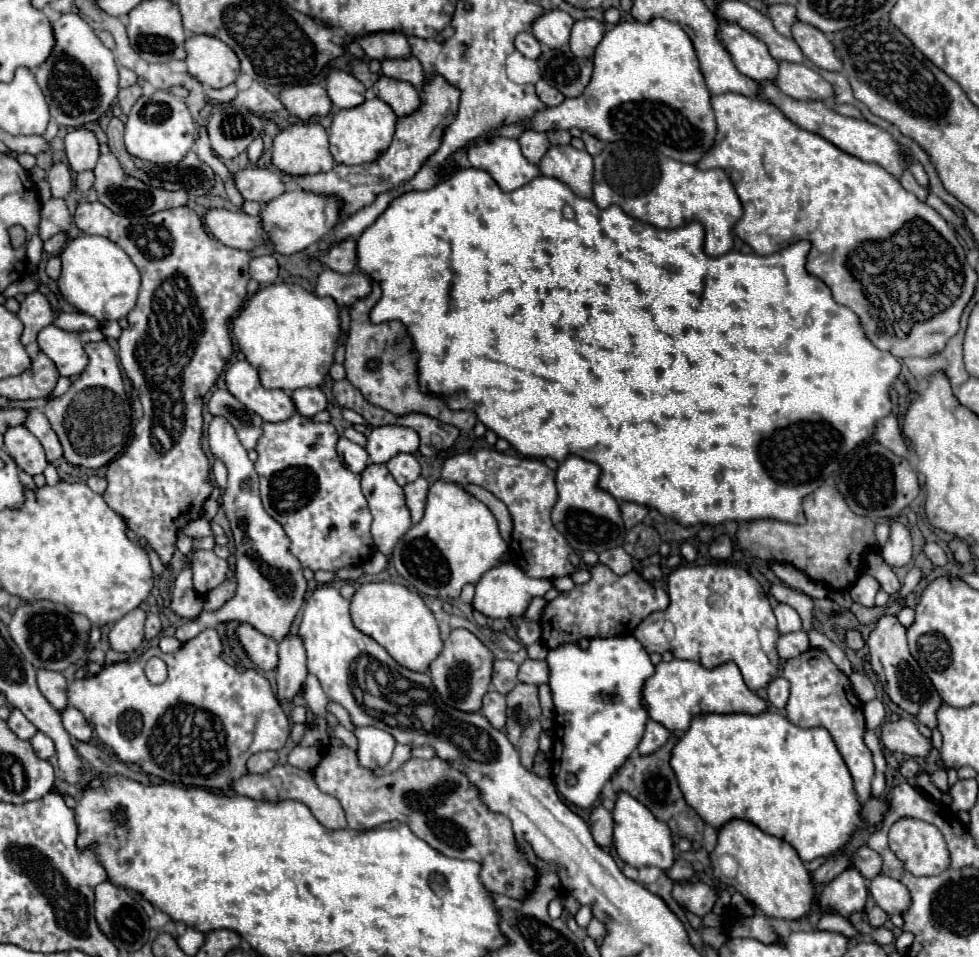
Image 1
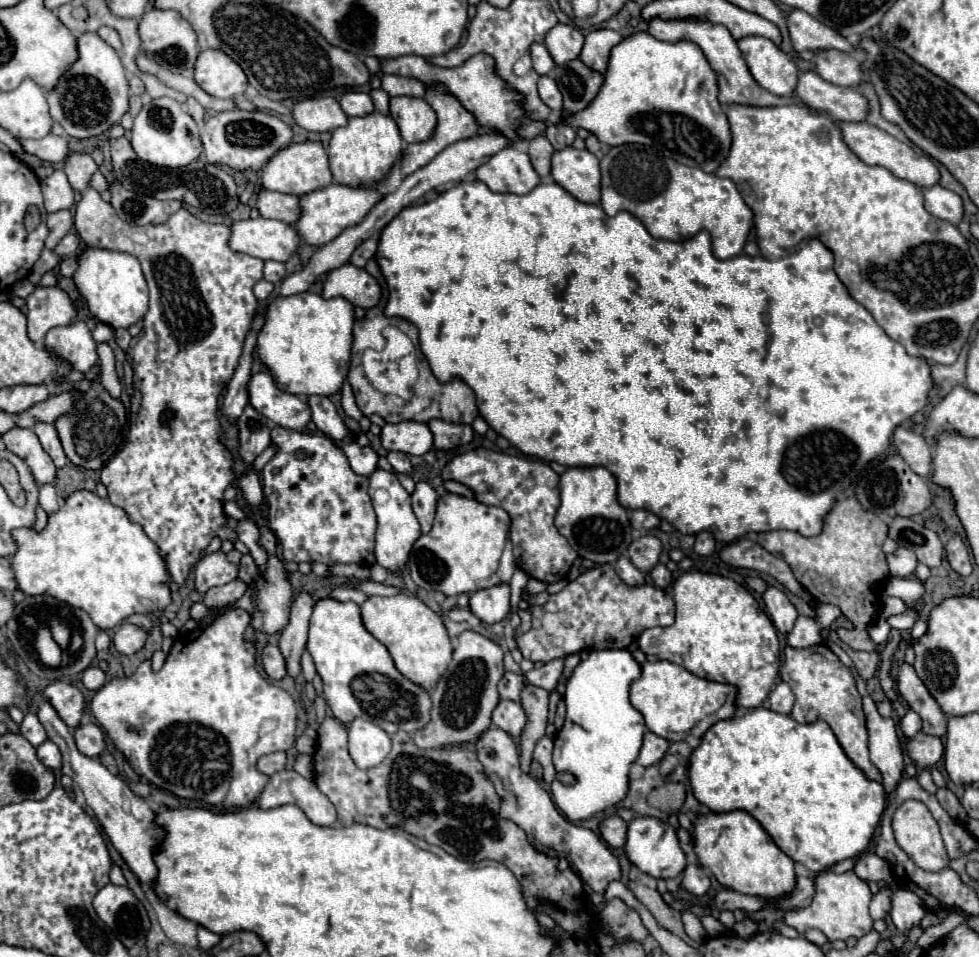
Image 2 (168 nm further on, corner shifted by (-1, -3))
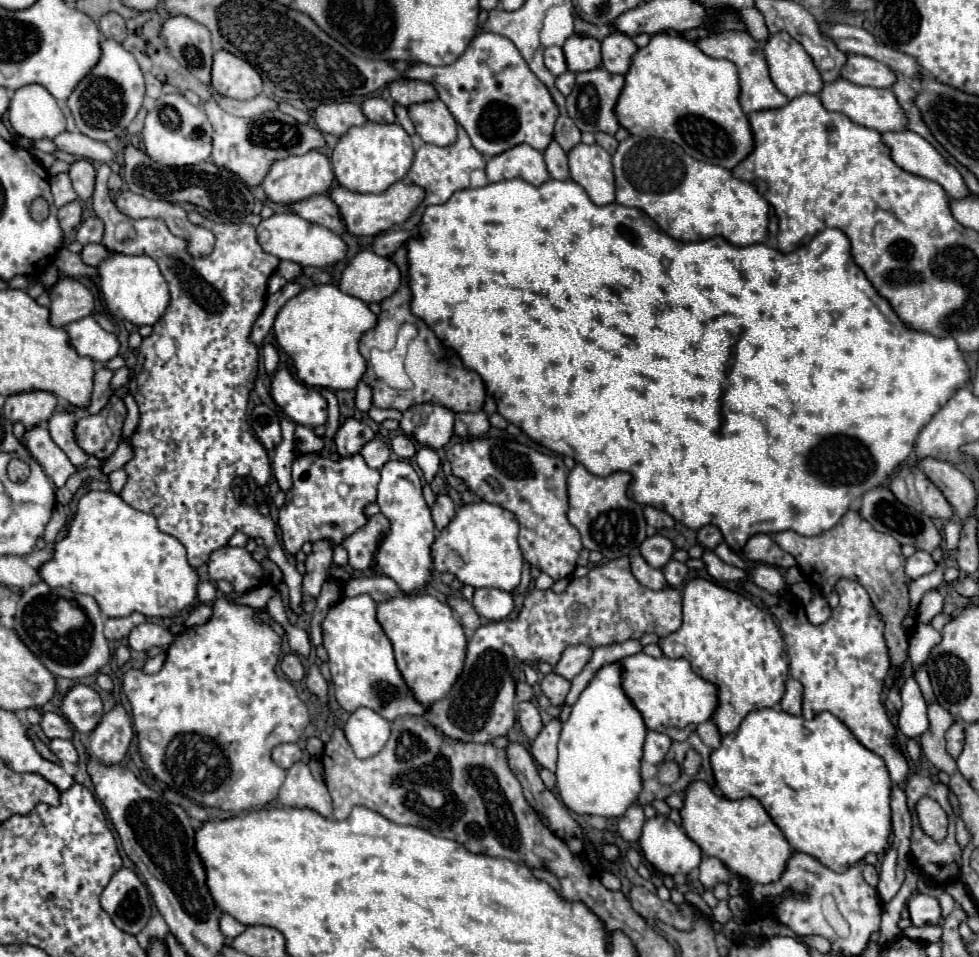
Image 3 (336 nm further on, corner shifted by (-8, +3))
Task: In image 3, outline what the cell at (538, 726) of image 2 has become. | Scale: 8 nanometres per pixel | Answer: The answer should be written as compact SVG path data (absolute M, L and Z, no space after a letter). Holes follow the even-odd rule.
M550 673L550 675L546 675L546 677L542 679L540 687L542 687L542 693L544 693L544 695L550 699L550 703L556 707L556 705L562 705L562 703L564 703L566 693L568 693L568 689L570 689L570 681L562 679L562 677L556 675L556 673Z

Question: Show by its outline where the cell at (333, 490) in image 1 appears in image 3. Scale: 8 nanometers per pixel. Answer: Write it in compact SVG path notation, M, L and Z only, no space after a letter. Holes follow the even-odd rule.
M304 453L304 455L296 457L292 463L292 487L286 491L286 501L280 507L280 519L278 519L278 525L282 529L284 549L288 553L296 555L306 541L316 543L322 539L330 541L332 545L340 545L346 537L350 537L352 533L356 533L360 527L366 525L366 521L368 521L366 507L376 501L378 483L380 483L380 473L376 469L370 469L364 463L362 455L340 457L338 461L326 459L316 453Z

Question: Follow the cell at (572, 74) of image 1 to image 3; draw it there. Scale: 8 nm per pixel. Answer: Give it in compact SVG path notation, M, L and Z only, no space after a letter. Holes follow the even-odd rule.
M604 67L592 69L592 71L582 71L576 73L576 85L572 93L566 97L566 109L570 119L576 123L580 131L590 131L590 133L616 133L618 131L618 121L614 117L614 103L620 95L620 89L624 85L622 75L612 75Z

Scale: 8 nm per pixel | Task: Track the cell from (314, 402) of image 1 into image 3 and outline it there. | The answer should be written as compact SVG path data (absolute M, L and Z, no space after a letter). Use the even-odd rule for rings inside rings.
M348 417L336 431L336 437L334 437L334 443L338 447L338 453L342 457L348 457L348 455L354 455L362 449L362 445L366 445L370 439L374 437L372 429L352 417Z

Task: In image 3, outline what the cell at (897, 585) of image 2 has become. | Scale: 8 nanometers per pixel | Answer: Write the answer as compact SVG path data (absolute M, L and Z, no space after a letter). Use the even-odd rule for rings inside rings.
M936 589L926 591L922 601L920 601L920 605L918 605L916 619L920 623L930 623L930 619L942 611L942 605L944 605L944 597Z

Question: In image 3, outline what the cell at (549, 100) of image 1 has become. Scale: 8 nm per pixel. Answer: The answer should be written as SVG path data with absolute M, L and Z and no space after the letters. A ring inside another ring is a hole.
M570 71L562 73L560 77L556 77L556 87L562 95L568 95L572 91L572 85L574 85L574 75Z

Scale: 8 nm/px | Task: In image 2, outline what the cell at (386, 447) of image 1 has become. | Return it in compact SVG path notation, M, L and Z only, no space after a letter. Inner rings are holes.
M401 421L387 423L381 431L381 443L387 451L401 451L407 455L425 455L433 447L433 433L427 423Z

